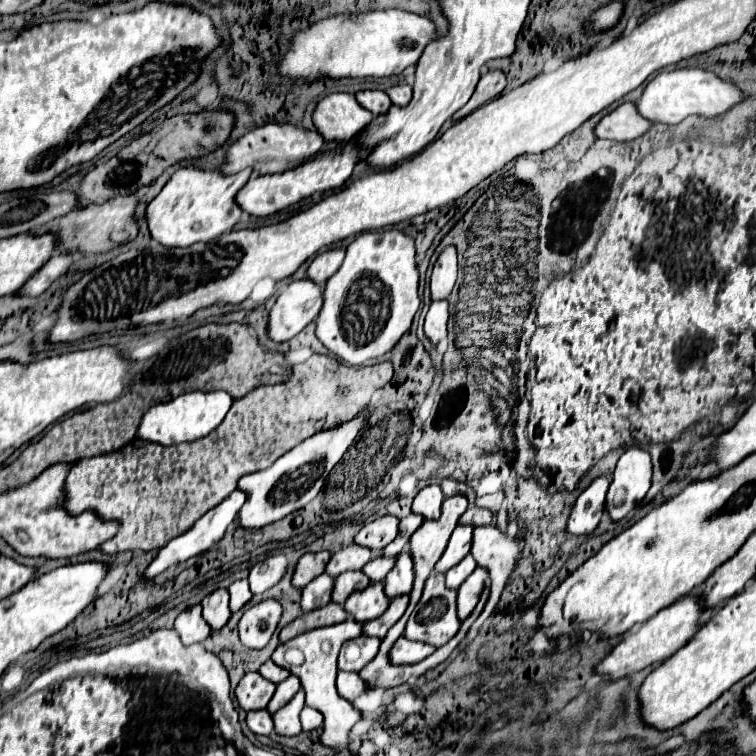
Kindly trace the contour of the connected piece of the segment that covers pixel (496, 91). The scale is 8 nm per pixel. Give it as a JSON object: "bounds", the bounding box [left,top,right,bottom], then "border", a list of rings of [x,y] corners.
{"bounds":[453,70,505,122],"border":[[[491,70],[491,72],[487,72],[485,76],[481,76],[481,80],[479,80],[479,84],[477,84],[471,100],[469,100],[461,110],[457,110],[457,112],[453,114],[453,120],[455,120],[455,122],[461,120],[461,118],[465,118],[467,114],[471,114],[473,110],[477,110],[479,106],[483,106],[483,104],[487,104],[489,100],[497,98],[497,96],[503,92],[503,88],[505,88],[505,74],[503,74],[501,70]]]}

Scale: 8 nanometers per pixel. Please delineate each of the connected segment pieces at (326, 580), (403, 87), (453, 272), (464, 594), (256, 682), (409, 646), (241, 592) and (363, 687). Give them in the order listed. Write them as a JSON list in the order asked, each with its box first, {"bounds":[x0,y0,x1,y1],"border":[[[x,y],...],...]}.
[{"bounds":[301,574,333,612],"border":[[[329,574],[317,576],[301,592],[303,594],[303,598],[301,598],[303,612],[311,612],[311,610],[317,610],[317,608],[323,608],[325,604],[329,604],[331,602],[331,592],[333,592],[333,578]]]},{"bounds":[387,84,413,106],"border":[[[399,84],[399,86],[389,88],[387,94],[389,94],[389,98],[391,98],[393,104],[397,104],[397,106],[405,106],[405,104],[409,104],[413,90],[411,90],[409,84]]]},{"bounds":[429,246,457,300],"border":[[[447,246],[437,258],[433,274],[431,274],[431,282],[429,282],[431,300],[449,298],[455,278],[457,278],[457,252],[453,250],[453,246]]]},{"bounds":[457,566,487,620],"border":[[[477,566],[475,572],[459,586],[459,598],[457,598],[459,620],[465,620],[473,612],[473,608],[477,606],[479,596],[481,596],[481,592],[485,588],[485,580],[487,580],[485,568]]]},{"bounds":[235,672,275,712],"border":[[[253,672],[241,678],[241,682],[235,688],[235,698],[245,712],[263,710],[271,700],[273,692],[275,692],[275,684],[261,678],[261,674]]]},{"bounds":[389,636,435,664],"border":[[[401,636],[393,644],[393,648],[389,652],[389,658],[391,658],[393,664],[417,664],[433,652],[435,652],[435,646],[423,644],[423,642],[411,642],[405,636]]]},{"bounds":[229,580,253,612],"border":[[[247,580],[233,582],[233,584],[229,586],[229,594],[231,594],[231,612],[241,610],[241,608],[243,608],[251,598],[253,598],[253,594],[251,594],[251,590],[249,590]]]},{"bounds":[337,672,367,700],"border":[[[339,672],[337,690],[345,700],[355,700],[357,696],[367,692],[367,684],[361,680],[361,676],[357,672]]]}]

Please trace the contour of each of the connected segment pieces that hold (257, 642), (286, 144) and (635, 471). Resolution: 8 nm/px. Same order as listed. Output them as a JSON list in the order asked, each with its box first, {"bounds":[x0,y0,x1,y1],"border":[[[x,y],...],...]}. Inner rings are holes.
[{"bounds":[239,600,283,648],"border":[[[265,600],[251,606],[239,620],[239,636],[247,648],[265,648],[271,640],[283,608],[277,600]]]},{"bounds":[221,124,325,176],"border":[[[265,124],[249,130],[239,140],[235,140],[225,152],[225,164],[221,166],[223,174],[235,174],[243,168],[253,168],[259,176],[263,174],[281,174],[285,170],[293,170],[301,166],[305,160],[315,156],[323,148],[325,140],[311,130],[297,128],[293,124]],[[277,160],[291,160],[291,162],[277,162]]]},{"bounds":[607,448,651,520],"border":[[[629,448],[619,458],[607,492],[607,512],[613,520],[621,520],[647,494],[651,472],[651,456],[643,448]]]}]

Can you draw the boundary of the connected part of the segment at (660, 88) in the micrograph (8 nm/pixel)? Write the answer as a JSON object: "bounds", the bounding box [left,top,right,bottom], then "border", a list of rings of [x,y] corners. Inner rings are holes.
{"bounds":[637,68,749,124],"border":[[[681,68],[681,70],[665,70],[657,74],[645,88],[641,100],[637,102],[637,110],[651,122],[661,124],[679,124],[687,116],[701,118],[717,118],[729,112],[733,106],[745,102],[749,94],[741,90],[735,82],[727,82],[713,72],[703,68]]]}

